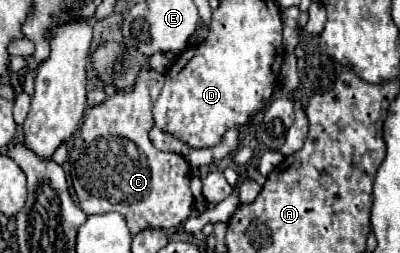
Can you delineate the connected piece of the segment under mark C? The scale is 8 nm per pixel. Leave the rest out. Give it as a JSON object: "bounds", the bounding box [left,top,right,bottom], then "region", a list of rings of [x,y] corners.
{"bounds":[69,69,193,235],"region":[[[141,69],[131,91],[117,91],[101,105],[87,109],[69,149],[71,179],[81,211],[85,215],[117,211],[127,221],[131,235],[143,229],[169,231],[181,225],[193,209],[189,163],[181,155],[157,151],[147,137],[153,125],[151,107],[159,97],[161,79],[163,73]]]}

